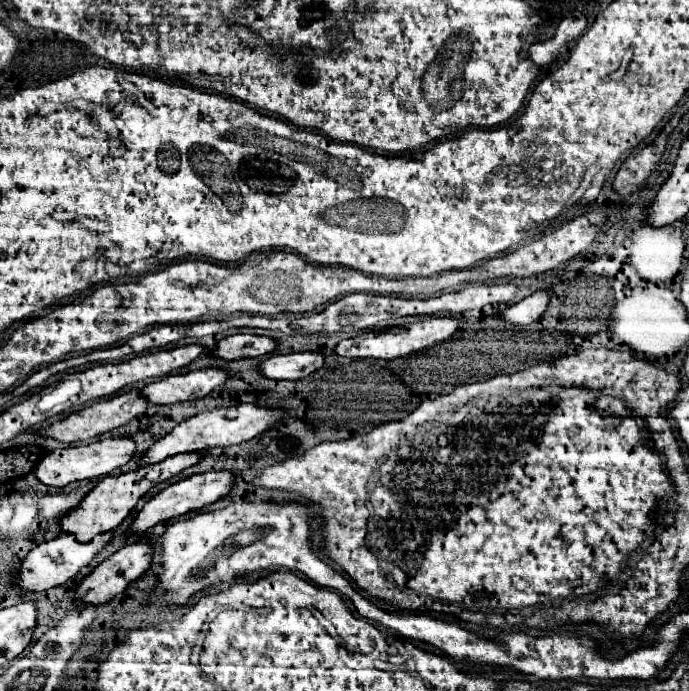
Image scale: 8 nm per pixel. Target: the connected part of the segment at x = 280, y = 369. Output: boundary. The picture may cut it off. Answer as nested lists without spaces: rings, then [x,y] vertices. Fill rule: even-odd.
[[[301,351],[287,355],[271,355],[261,363],[261,373],[269,379],[303,379],[313,371],[321,369],[325,363],[325,355],[319,351]]]

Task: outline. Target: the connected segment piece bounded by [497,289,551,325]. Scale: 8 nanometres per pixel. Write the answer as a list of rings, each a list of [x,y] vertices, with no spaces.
[[[541,289],[535,291],[533,295],[525,297],[519,303],[513,303],[509,307],[505,307],[503,311],[497,313],[497,317],[501,321],[507,321],[511,325],[531,325],[537,323],[541,319],[541,315],[545,313],[545,309],[549,307],[549,297],[551,291],[549,289]]]

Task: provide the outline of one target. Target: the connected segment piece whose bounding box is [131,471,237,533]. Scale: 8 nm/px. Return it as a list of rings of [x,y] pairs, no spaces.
[[[209,471],[209,473],[199,473],[199,475],[191,475],[179,483],[173,483],[169,485],[167,489],[159,491],[149,503],[143,505],[143,509],[137,513],[133,525],[131,525],[131,531],[133,533],[145,533],[147,529],[151,529],[153,525],[157,523],[165,523],[173,517],[179,517],[183,513],[189,513],[189,511],[199,511],[203,509],[205,505],[229,495],[229,491],[235,487],[235,473],[231,471]]]

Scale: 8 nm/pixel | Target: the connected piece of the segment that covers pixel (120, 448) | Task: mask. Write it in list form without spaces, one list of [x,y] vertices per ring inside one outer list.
[[[109,437],[109,439],[95,441],[95,443],[81,445],[81,447],[65,447],[65,449],[49,451],[45,455],[45,459],[37,465],[35,475],[45,485],[61,487],[61,485],[69,485],[73,481],[109,475],[113,469],[129,463],[133,455],[135,455],[135,439],[133,437]]]

